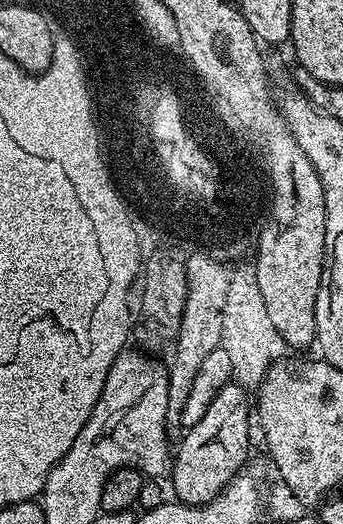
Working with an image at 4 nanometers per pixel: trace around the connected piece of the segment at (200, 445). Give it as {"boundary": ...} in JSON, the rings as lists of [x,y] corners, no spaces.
{"boundary":[[[234,383],[221,387],[209,411],[191,429],[182,434],[183,442],[173,453],[169,482],[184,505],[204,505],[216,497],[244,468],[247,448],[251,445],[253,405],[247,402],[248,390]]]}

